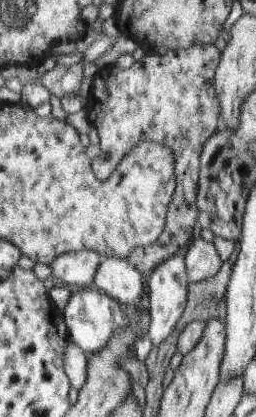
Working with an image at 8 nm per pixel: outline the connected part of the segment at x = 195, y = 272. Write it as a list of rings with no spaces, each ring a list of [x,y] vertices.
[[[197,237],[182,254],[187,268],[187,279],[190,282],[201,282],[210,278],[222,266],[222,260],[213,243],[206,242],[200,237]]]

